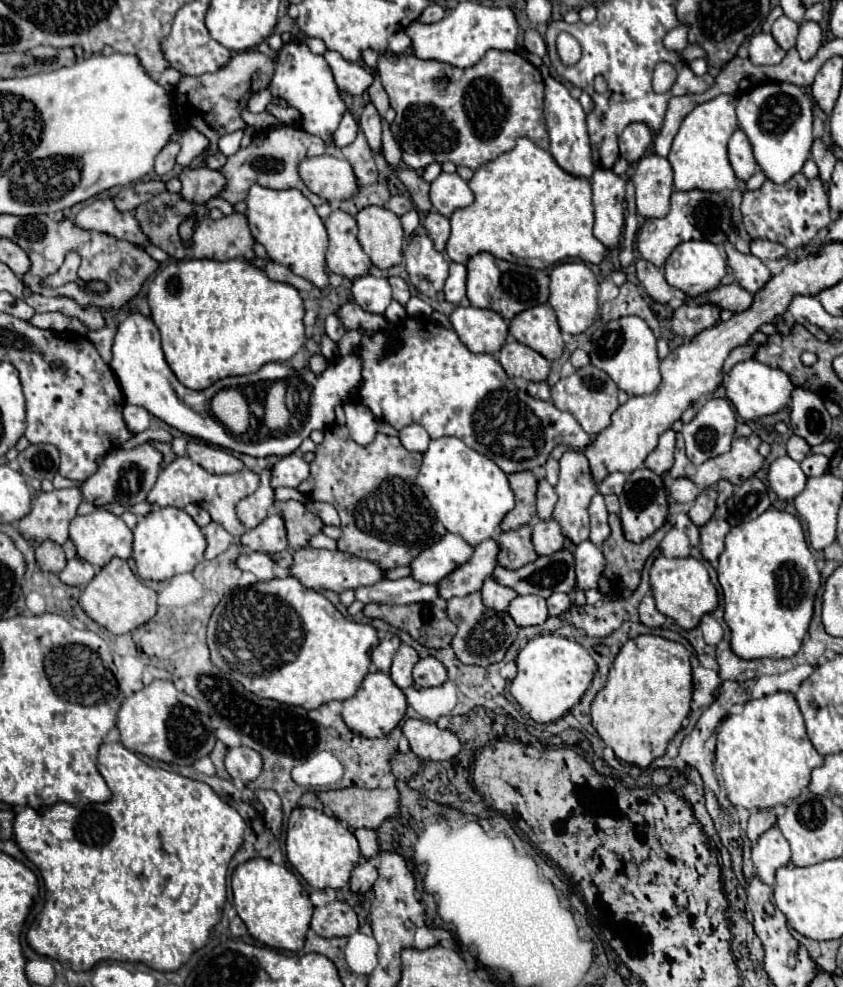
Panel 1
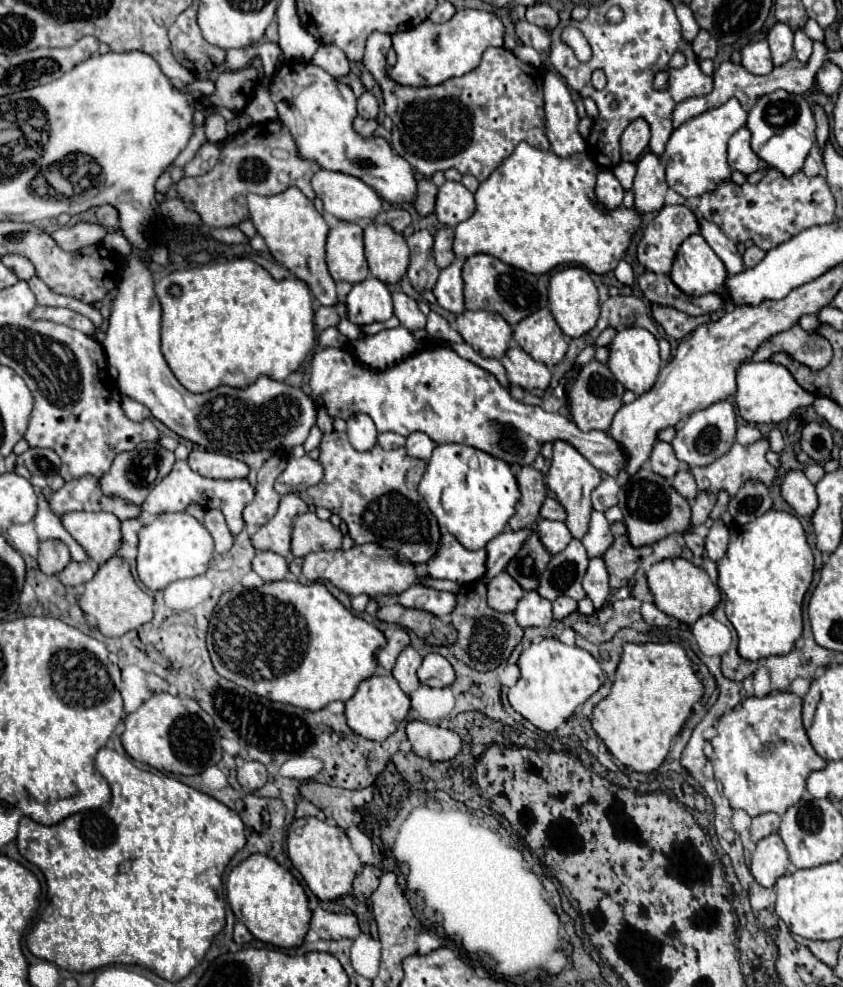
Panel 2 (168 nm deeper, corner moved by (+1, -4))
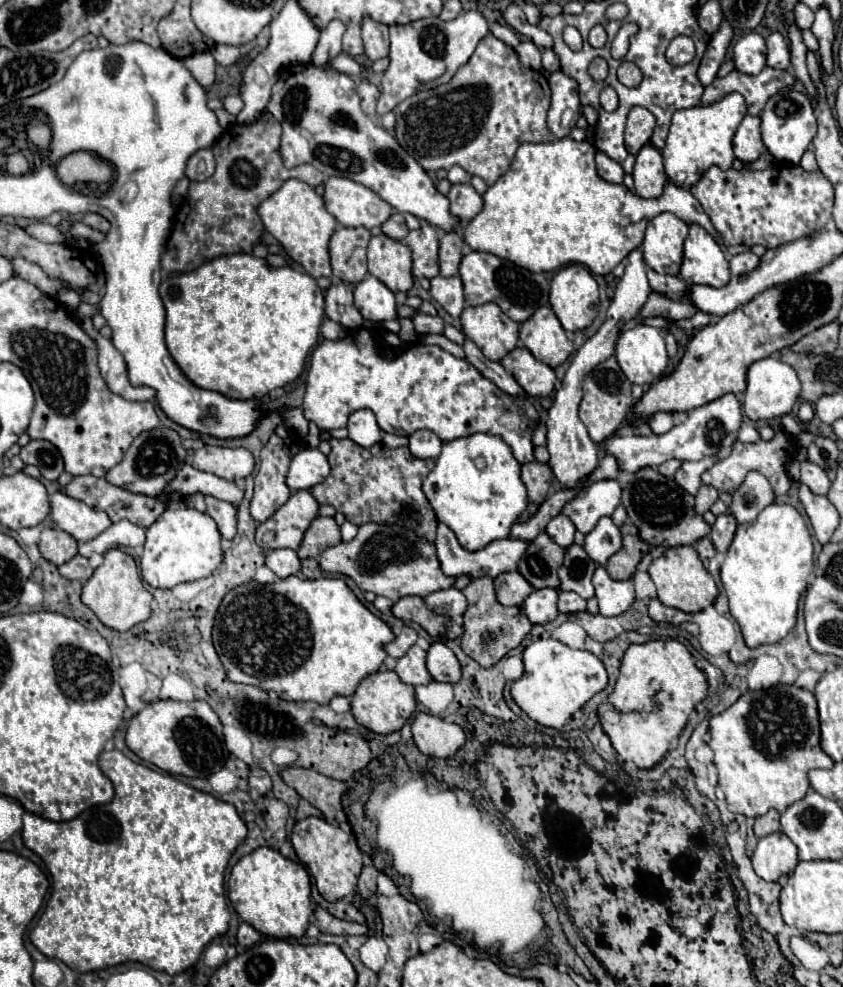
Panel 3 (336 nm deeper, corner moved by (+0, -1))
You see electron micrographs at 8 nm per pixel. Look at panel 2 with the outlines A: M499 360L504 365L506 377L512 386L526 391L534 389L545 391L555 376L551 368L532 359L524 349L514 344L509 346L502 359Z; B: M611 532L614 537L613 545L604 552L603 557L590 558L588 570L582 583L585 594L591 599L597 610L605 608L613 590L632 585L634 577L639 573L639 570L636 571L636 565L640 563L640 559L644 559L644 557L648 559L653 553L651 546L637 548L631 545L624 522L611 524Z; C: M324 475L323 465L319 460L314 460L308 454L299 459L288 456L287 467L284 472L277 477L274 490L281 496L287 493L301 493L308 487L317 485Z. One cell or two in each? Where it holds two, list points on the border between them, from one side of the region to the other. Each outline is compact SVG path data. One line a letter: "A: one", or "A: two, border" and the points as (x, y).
A: one
B: two, border (600, 558), (603, 560), (608, 574), (608, 584), (613, 589)
C: one

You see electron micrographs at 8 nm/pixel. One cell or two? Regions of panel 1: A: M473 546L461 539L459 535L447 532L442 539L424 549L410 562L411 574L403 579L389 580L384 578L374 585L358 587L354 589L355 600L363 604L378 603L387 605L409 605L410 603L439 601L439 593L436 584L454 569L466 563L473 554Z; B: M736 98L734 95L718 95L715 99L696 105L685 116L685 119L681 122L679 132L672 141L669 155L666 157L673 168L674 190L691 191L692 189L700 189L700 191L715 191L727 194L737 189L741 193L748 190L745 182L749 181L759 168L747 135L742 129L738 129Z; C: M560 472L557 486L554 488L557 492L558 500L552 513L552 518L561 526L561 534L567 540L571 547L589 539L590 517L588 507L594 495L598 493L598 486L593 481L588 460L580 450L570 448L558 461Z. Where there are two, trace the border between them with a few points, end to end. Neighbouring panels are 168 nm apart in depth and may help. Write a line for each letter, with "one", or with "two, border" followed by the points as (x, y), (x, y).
A: two, border (409, 576), (419, 582), (435, 585)
B: two, border (737, 127), (728, 139), (727, 157), (734, 174), (744, 182)
C: one

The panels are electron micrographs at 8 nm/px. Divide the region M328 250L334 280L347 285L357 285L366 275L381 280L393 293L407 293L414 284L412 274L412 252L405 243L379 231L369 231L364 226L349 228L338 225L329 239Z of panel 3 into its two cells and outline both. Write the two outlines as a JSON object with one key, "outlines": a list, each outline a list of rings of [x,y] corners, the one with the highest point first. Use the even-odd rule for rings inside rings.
{"outlines":[[[[338,225],[334,234],[331,235],[328,245],[330,264],[332,266],[332,273],[335,281],[345,282],[347,285],[354,286],[368,275],[366,253],[372,235],[373,231],[369,231],[364,226],[349,228],[343,225]]],[[[375,231],[367,246],[368,275],[381,280],[393,293],[407,293],[414,284],[412,252],[405,243]]]]}

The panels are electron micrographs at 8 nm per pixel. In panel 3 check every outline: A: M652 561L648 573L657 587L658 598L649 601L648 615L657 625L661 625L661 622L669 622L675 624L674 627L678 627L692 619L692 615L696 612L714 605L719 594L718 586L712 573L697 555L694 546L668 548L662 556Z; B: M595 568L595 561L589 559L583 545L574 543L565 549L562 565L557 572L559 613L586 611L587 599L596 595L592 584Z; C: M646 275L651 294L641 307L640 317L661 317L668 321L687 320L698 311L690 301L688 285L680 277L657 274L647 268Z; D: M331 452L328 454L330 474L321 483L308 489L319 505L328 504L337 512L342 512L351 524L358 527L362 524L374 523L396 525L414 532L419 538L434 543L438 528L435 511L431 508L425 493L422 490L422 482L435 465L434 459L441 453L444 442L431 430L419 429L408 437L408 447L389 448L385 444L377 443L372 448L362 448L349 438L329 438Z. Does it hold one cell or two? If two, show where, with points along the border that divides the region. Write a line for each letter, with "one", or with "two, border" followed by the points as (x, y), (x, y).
A: two, border (658, 598), (666, 605), (676, 607), (691, 615)
B: two, border (558, 591), (574, 591), (585, 601)
C: two, border (652, 292), (660, 293), (675, 300), (689, 299)
D: two, border (408, 447), (410, 453), (416, 457), (433, 459)

